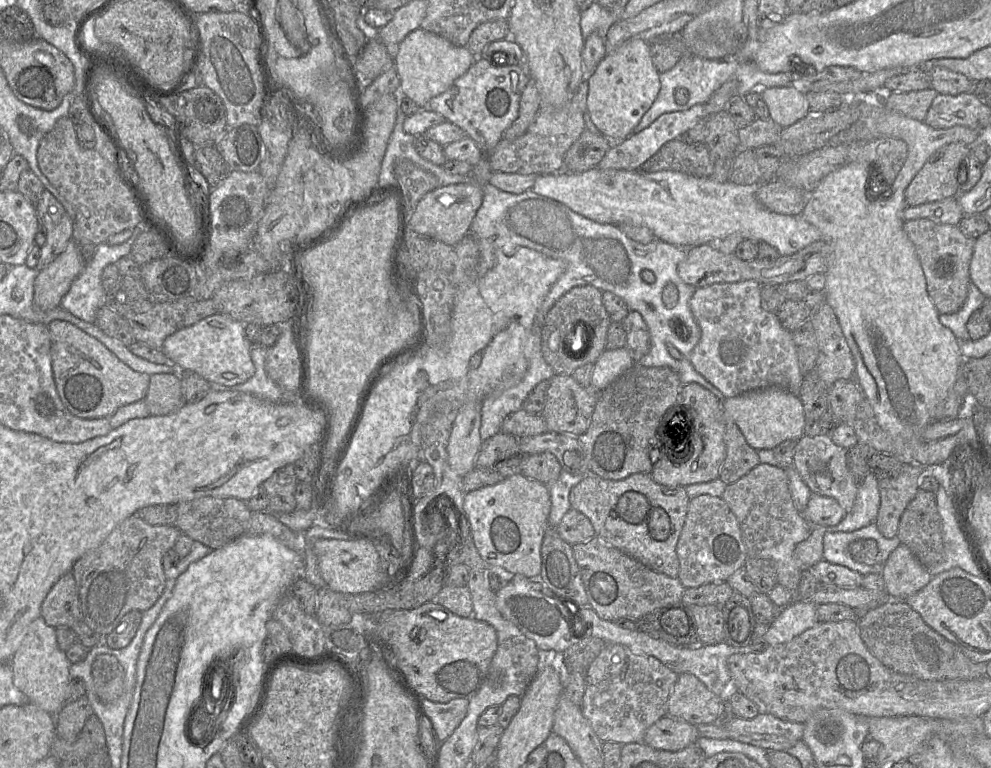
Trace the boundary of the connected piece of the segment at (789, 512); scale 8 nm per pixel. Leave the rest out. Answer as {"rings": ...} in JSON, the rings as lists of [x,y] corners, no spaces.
{"rings":[[[760,463],[738,481],[727,485],[721,497],[739,522],[747,557],[771,560],[777,584],[791,591],[795,600],[803,572],[795,559],[795,549],[810,536],[812,526],[793,502],[785,469]]]}

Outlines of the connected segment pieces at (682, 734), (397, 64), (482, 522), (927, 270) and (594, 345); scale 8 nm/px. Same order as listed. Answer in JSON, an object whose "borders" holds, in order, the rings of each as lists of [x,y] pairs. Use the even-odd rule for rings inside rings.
{"borders":[[[[666,714],[647,729],[643,742],[657,750],[676,752],[695,744],[698,738],[696,726]]],[[[418,28],[398,44],[394,58],[394,67],[400,79],[400,96],[408,97],[419,107],[426,108],[432,98],[444,93],[456,79],[464,75],[476,59],[466,47],[456,46],[435,33]]],[[[522,474],[464,494],[463,510],[480,556],[490,566],[501,567],[514,576],[539,579],[541,545],[551,511],[548,486]]],[[[928,219],[905,221],[903,229],[915,247],[934,306],[940,314],[957,312],[969,293],[969,268],[975,239],[966,237],[958,225],[937,224]]],[[[594,286],[574,287],[559,298],[547,313],[541,331],[541,349],[545,361],[555,374],[572,376],[580,366],[594,364],[606,350],[607,333],[612,320],[602,302],[602,293]],[[588,347],[590,354],[579,358]]]]}

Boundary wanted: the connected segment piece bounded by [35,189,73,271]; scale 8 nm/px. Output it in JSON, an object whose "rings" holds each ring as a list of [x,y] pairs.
{"rings":[[[46,189],[43,191],[41,197],[36,203],[35,210],[38,214],[38,226],[39,226],[39,219],[40,219],[40,221],[42,222],[42,224],[46,229],[46,242],[41,247],[40,257],[39,257],[37,266],[35,267],[37,270],[40,271],[45,267],[47,267],[51,262],[53,262],[62,252],[64,252],[64,250],[71,242],[72,233],[73,233],[73,220],[65,210],[63,205]]]}

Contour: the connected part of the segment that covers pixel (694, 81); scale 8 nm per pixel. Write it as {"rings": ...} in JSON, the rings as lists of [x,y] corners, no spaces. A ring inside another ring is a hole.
{"rings":[[[730,53],[721,59],[704,59],[694,54],[684,54],[672,69],[659,73],[659,93],[651,107],[641,118],[634,132],[637,133],[647,128],[664,113],[684,111],[696,104],[706,104],[716,90],[734,77],[739,83],[737,95],[742,97],[753,88],[762,90],[767,87],[788,86],[793,80],[792,74],[760,71],[753,63],[739,59],[736,55]],[[681,88],[687,91],[687,102],[685,104],[678,104],[675,101],[675,92]]]}

